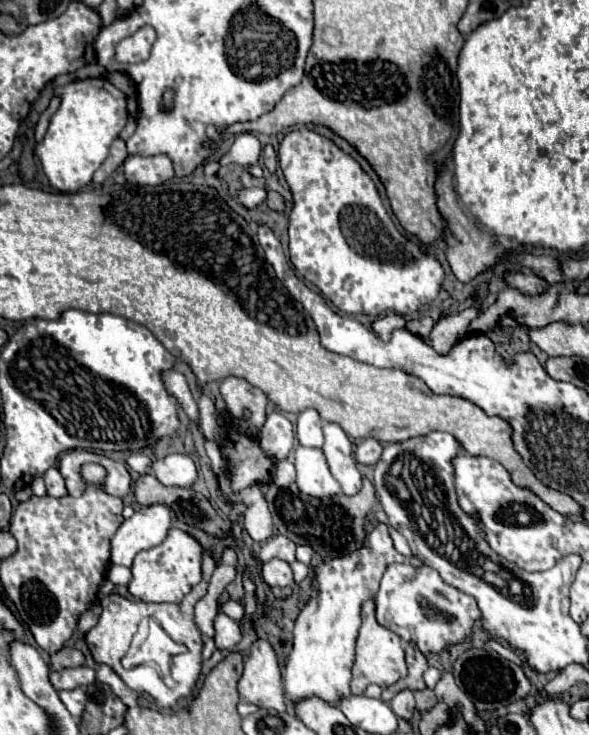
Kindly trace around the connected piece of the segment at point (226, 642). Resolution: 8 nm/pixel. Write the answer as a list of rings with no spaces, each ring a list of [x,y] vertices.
[[[223,613],[215,617],[215,645],[219,651],[233,649],[241,641],[241,629],[239,623]]]

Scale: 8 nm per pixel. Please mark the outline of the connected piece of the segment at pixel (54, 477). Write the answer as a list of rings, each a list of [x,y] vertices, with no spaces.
[[[51,467],[51,469],[45,473],[45,485],[47,485],[47,493],[49,493],[51,497],[63,497],[63,495],[67,495],[65,479],[61,477],[61,473],[59,473],[57,467]]]

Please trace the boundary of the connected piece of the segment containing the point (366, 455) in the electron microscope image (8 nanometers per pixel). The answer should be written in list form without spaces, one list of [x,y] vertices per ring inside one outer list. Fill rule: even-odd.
[[[371,437],[371,439],[365,439],[363,443],[359,443],[357,453],[355,453],[355,459],[359,463],[363,463],[363,465],[373,465],[381,457],[381,451],[383,451],[381,441]]]

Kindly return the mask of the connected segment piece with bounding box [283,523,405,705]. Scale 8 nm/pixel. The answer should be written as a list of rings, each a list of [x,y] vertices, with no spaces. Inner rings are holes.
[[[379,523],[371,533],[367,533],[365,545],[361,549],[341,557],[325,559],[315,567],[311,599],[295,621],[293,649],[283,675],[285,697],[289,703],[315,695],[331,705],[337,705],[341,695],[351,695],[349,681],[355,657],[355,639],[361,625],[361,605],[375,597],[387,565],[401,561],[405,561],[405,557],[393,547],[387,525]]]

